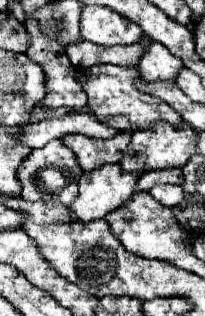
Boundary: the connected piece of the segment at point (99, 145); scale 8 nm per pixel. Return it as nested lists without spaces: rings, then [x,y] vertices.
[[[118,132],[114,138],[96,140],[86,138],[82,134],[64,136],[62,142],[76,154],[80,166],[84,170],[96,170],[104,164],[116,164],[128,152],[128,144],[132,140],[130,132]]]

